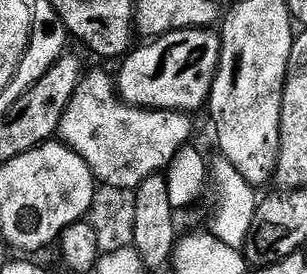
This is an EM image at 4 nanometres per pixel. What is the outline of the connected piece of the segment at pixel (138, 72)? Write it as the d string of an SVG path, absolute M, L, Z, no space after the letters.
M183 28L177 32L165 32L155 38L144 42L144 45L133 47L131 51L123 57L119 74L116 74L117 92L120 93L121 99L127 104L136 107L144 107L149 110L193 110L192 108L203 109L208 103L208 96L212 93L212 79L216 76L216 67L220 65L220 37L215 31L208 28Z

